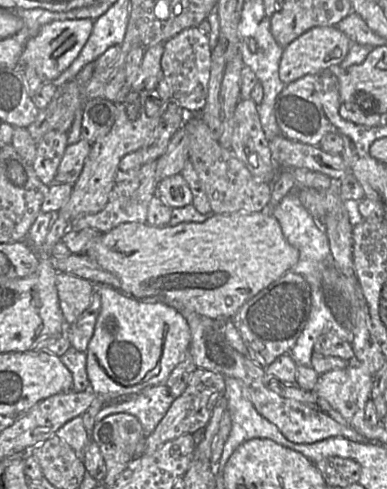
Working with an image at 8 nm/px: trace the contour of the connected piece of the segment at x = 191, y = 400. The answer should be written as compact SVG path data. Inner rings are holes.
M197 368L191 375L184 392L173 401L155 430L147 436L142 454L152 454L167 441L203 429L207 425L216 403L224 393L225 377L222 374Z

